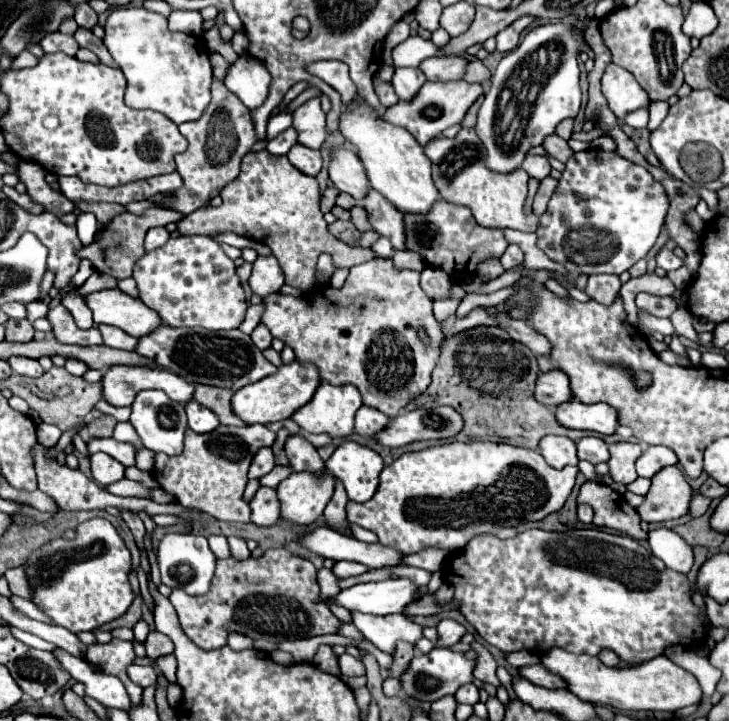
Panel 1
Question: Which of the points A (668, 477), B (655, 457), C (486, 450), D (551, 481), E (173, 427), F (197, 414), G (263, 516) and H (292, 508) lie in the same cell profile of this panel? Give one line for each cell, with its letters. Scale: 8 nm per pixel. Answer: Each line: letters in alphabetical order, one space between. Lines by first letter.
A
B
C D
E
F
G
H

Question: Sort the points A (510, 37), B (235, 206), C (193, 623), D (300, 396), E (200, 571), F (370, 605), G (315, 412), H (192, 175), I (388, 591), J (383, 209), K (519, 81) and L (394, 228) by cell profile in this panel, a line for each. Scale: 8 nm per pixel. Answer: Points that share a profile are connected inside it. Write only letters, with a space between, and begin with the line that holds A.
A
B
C
D
E
F I
G
H
J L
K

